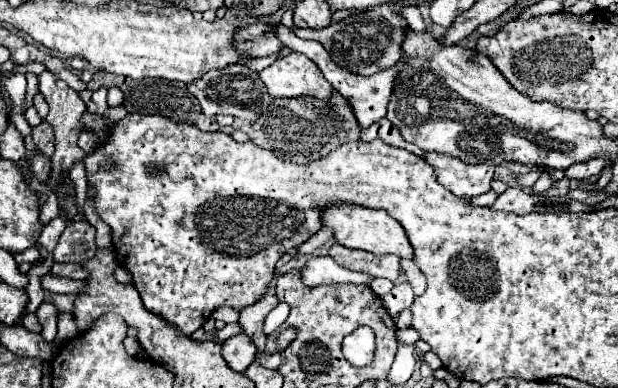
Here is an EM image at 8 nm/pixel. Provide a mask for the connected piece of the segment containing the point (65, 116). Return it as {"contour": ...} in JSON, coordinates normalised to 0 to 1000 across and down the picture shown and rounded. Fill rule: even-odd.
{"contour":[[[68,186],[61,196],[61,237],[71,247],[71,258],[78,263],[81,273],[81,289],[78,289],[78,320],[84,320],[87,330],[87,345],[91,345],[91,387],[87,397],[81,402],[84,412],[84,443],[81,443],[81,459],[78,459],[78,479],[91,495],[91,505],[97,510],[97,495],[94,495],[94,464],[100,464],[100,443],[110,443],[117,433],[117,423],[123,412],[133,412],[136,407],[136,392],[126,381],[126,351],[129,340],[136,335],[136,320],[133,320],[133,294],[139,284],[139,268],[129,258],[126,237],[120,237],[117,227],[110,227],[100,206],[94,206],[84,186]]]}

